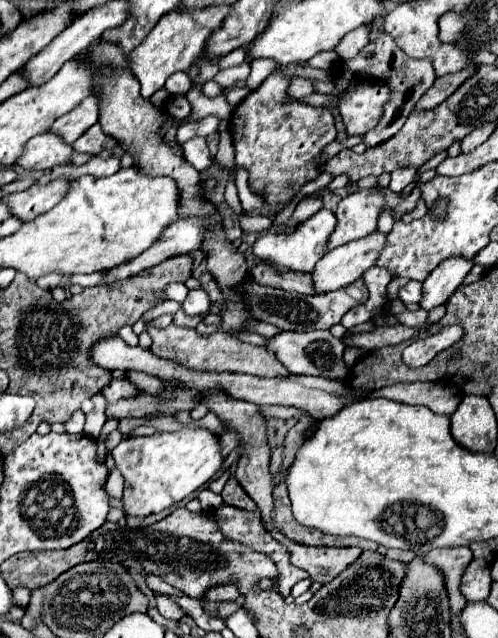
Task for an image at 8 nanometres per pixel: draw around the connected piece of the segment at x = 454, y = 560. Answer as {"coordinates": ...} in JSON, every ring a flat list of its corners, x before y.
{"coordinates":[[446,547,446,549,432,549,426,555,422,555,424,561,432,567,436,567,444,581,446,581,446,591,450,595,450,607,452,613,458,613,460,607,466,605,466,597,460,593,460,579,464,575,464,569,472,561,472,551,470,547]]}

